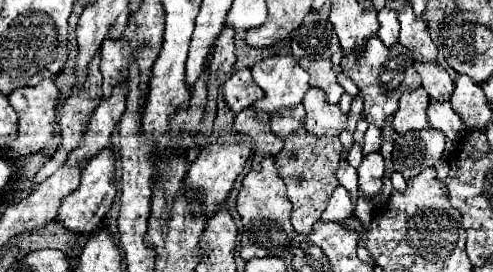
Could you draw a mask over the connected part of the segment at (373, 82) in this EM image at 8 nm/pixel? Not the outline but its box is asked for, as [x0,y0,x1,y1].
[342,35,422,127]

